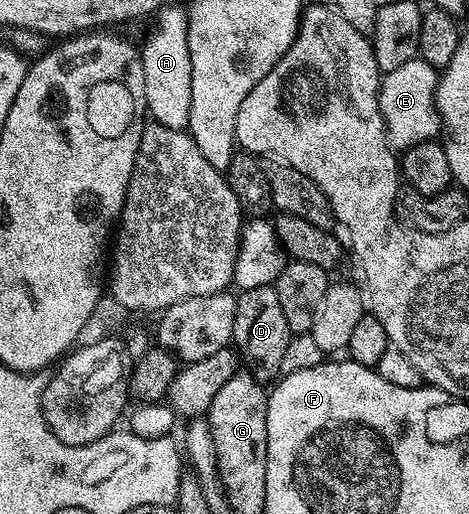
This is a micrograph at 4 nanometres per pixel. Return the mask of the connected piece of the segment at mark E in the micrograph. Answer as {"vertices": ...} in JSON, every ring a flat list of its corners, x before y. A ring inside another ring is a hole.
{"vertices":[[422,59,405,62,398,70,383,73,380,81,380,109,388,143,396,150,418,146,418,142,435,140,441,135,440,111,436,109,438,70]]}

